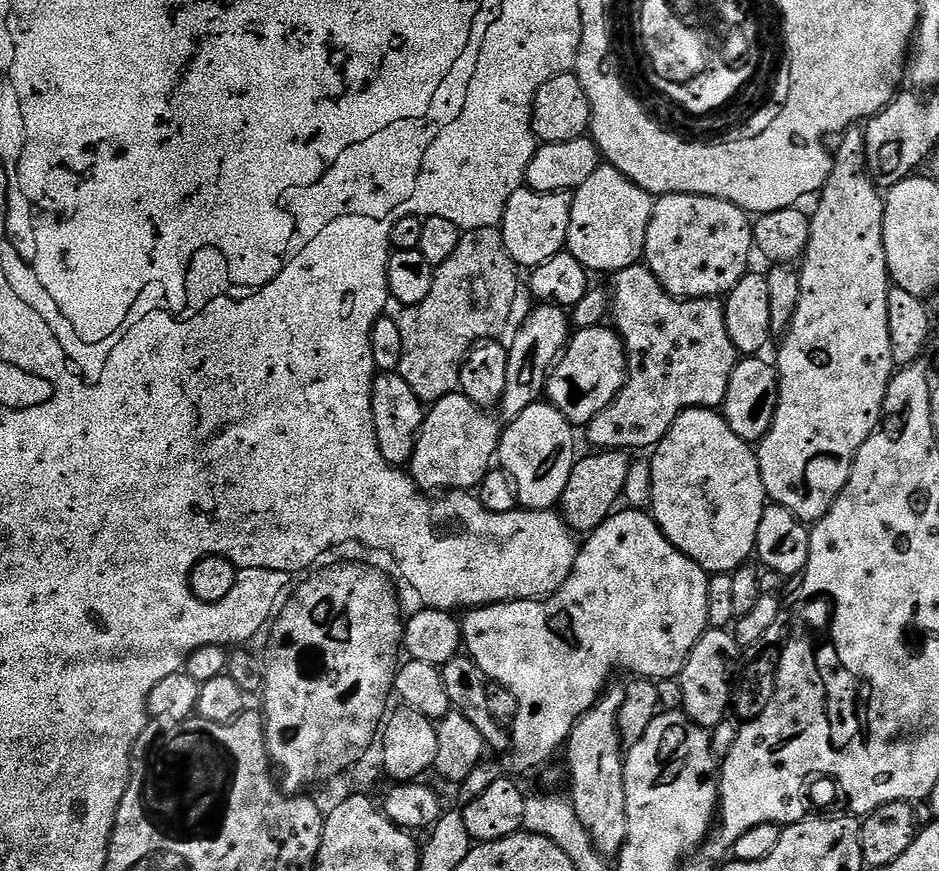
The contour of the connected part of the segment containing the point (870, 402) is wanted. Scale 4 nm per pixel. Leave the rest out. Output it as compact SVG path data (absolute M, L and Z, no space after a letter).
M853 126L839 137L840 145L834 148L832 157L832 173L824 183L824 187L818 193L815 201L816 213L813 211L808 226L808 248L805 250L802 263L798 271L802 282L802 298L798 298L798 310L794 310L794 318L790 322L788 331L783 333L780 344L780 353L774 356L776 372L780 376L780 397L778 398L778 410L774 414L772 428L763 440L759 441L756 457L760 463L760 473L764 483L764 491L767 499L774 504L780 504L789 508L798 519L805 522L821 520L830 510L830 506L838 498L838 494L846 486L846 482L852 473L854 458L858 450L879 428L884 415L884 399L888 393L888 384L894 375L894 365L890 354L890 326L886 318L886 306L888 305L888 289L890 277L888 275L888 263L886 262L886 250L884 249L884 196L881 189L868 173L868 147L864 137L864 128Z

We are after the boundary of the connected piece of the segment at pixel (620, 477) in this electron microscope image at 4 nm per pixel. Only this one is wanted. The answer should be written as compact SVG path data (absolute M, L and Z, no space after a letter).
M596 450L591 454L593 456L581 455L577 459L570 470L570 482L566 482L566 490L562 490L558 505L560 515L576 534L593 532L602 526L605 518L617 511L619 504L616 503L625 495L633 461L633 457L624 450Z

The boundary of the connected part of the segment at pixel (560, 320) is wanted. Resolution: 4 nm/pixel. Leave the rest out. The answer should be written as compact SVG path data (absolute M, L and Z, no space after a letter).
M540 304L524 320L508 348L506 394L502 401L505 417L522 414L526 406L537 403L545 391L549 375L570 339L570 316L555 304Z

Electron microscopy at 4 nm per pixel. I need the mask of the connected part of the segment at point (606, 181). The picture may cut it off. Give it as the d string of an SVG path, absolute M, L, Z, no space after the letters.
M604 162L598 170L594 170L587 182L582 182L575 192L571 193L572 209L570 210L570 230L566 251L574 254L578 262L588 269L589 273L608 272L615 274L626 270L626 266L641 263L646 246L646 230L650 226L654 197L651 192L642 190L626 174L622 174L611 164Z

